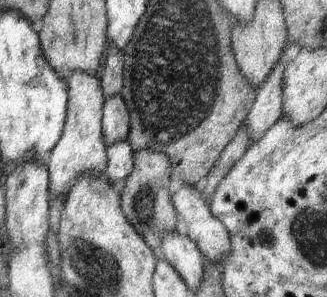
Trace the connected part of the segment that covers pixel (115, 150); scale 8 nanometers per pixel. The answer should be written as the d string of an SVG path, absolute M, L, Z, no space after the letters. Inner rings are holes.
M120 140L108 146L106 152L107 167L104 175L110 184L119 189L126 182L126 178L130 178L134 168L132 148L128 140Z

